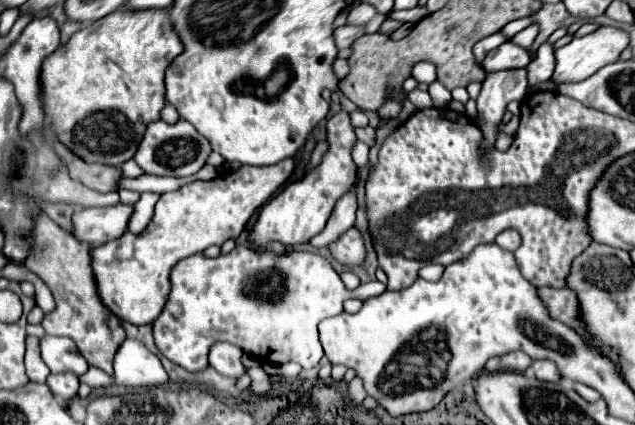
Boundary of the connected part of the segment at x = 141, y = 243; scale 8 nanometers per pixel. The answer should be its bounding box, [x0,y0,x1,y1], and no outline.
[93,158,295,324]

